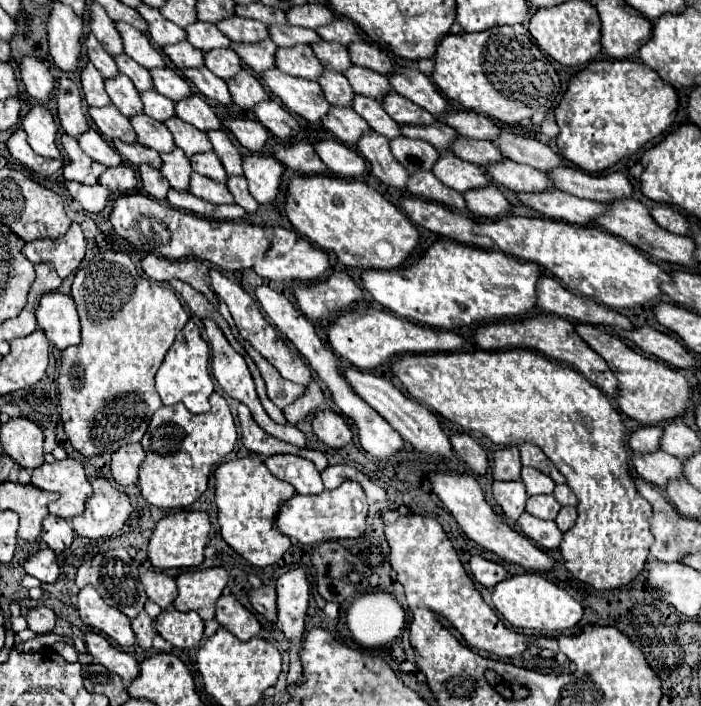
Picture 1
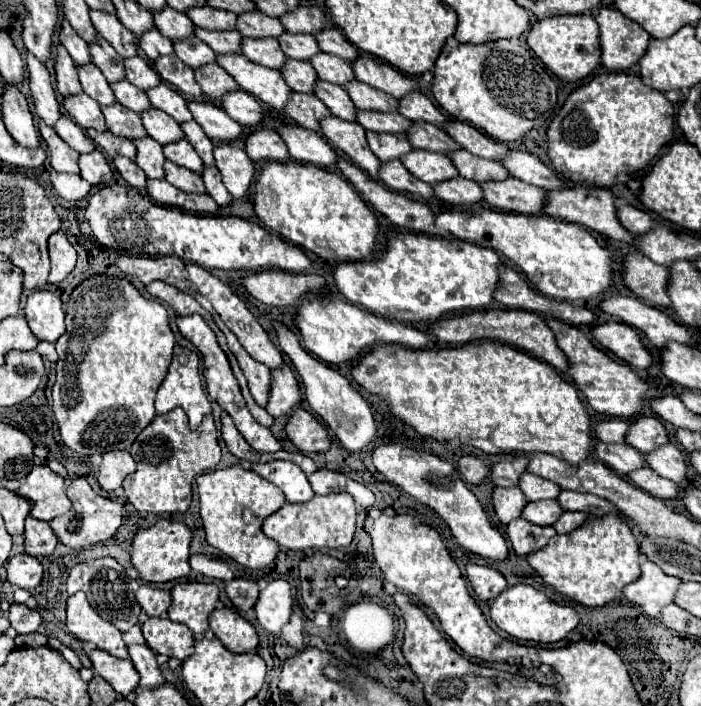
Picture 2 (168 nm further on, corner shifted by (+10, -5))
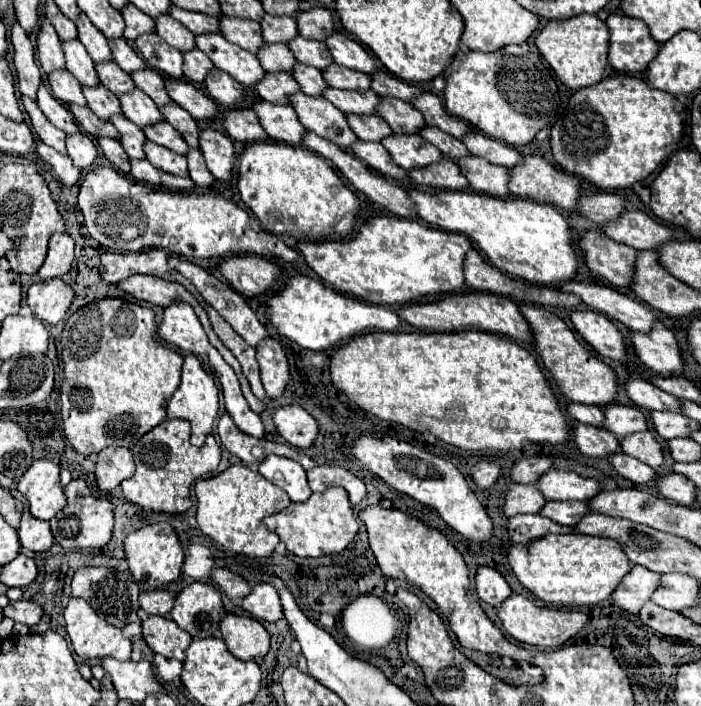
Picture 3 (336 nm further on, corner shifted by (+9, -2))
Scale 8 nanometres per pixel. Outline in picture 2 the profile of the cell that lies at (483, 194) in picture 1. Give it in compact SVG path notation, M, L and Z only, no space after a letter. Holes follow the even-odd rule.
M458 176L456 180L448 180L444 184L436 184L434 192L440 200L454 206L472 206L484 200L482 188L476 182L470 182L462 176Z

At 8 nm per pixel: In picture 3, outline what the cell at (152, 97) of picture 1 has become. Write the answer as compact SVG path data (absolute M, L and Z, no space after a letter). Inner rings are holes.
M115 61L95 63L95 71L97 71L97 77L99 77L101 85L105 85L107 89L111 89L115 95L129 93L129 89L135 87L133 81L131 81L131 77Z

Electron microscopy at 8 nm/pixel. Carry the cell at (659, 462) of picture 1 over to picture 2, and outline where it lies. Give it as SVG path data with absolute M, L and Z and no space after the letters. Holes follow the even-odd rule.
M596 444L596 456L600 462L614 468L618 474L628 476L634 470L646 468L646 454L638 452L630 444Z

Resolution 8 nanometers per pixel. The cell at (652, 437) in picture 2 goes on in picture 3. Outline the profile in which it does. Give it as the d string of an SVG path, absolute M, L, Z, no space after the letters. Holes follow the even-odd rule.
M609 403L609 407L605 407L603 427L611 431L615 437L625 437L629 433L647 431L647 421L637 407Z

